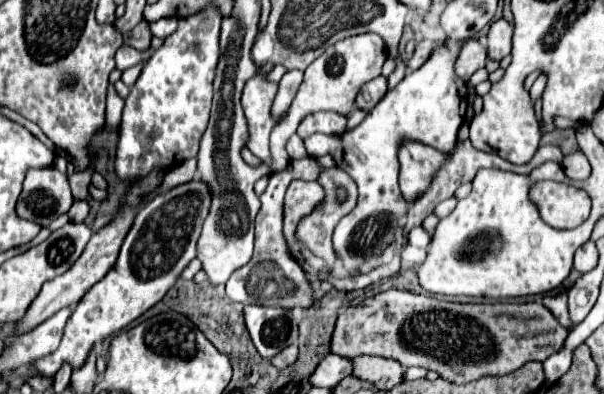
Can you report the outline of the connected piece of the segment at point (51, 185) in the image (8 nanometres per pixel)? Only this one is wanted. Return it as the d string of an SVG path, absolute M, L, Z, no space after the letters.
M55 167L31 169L23 181L23 191L17 201L17 215L47 227L61 213L67 213L73 203L69 181Z

